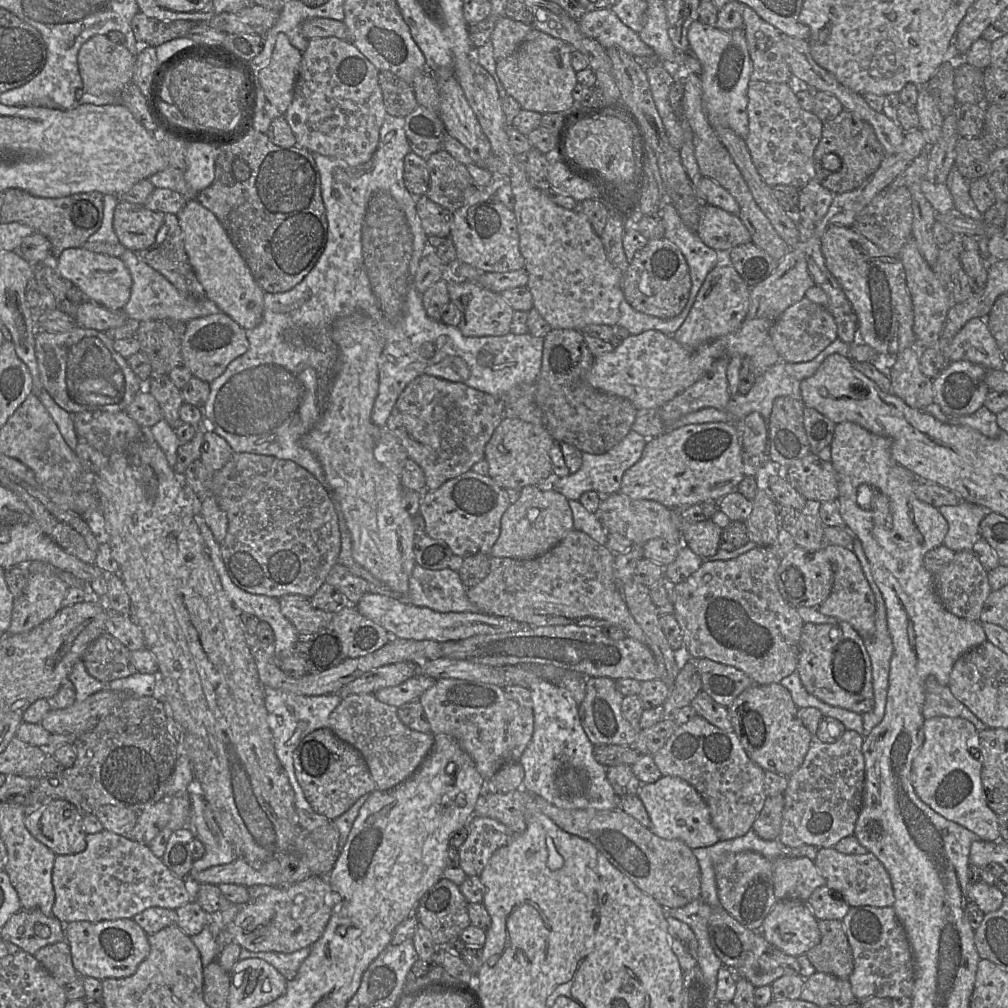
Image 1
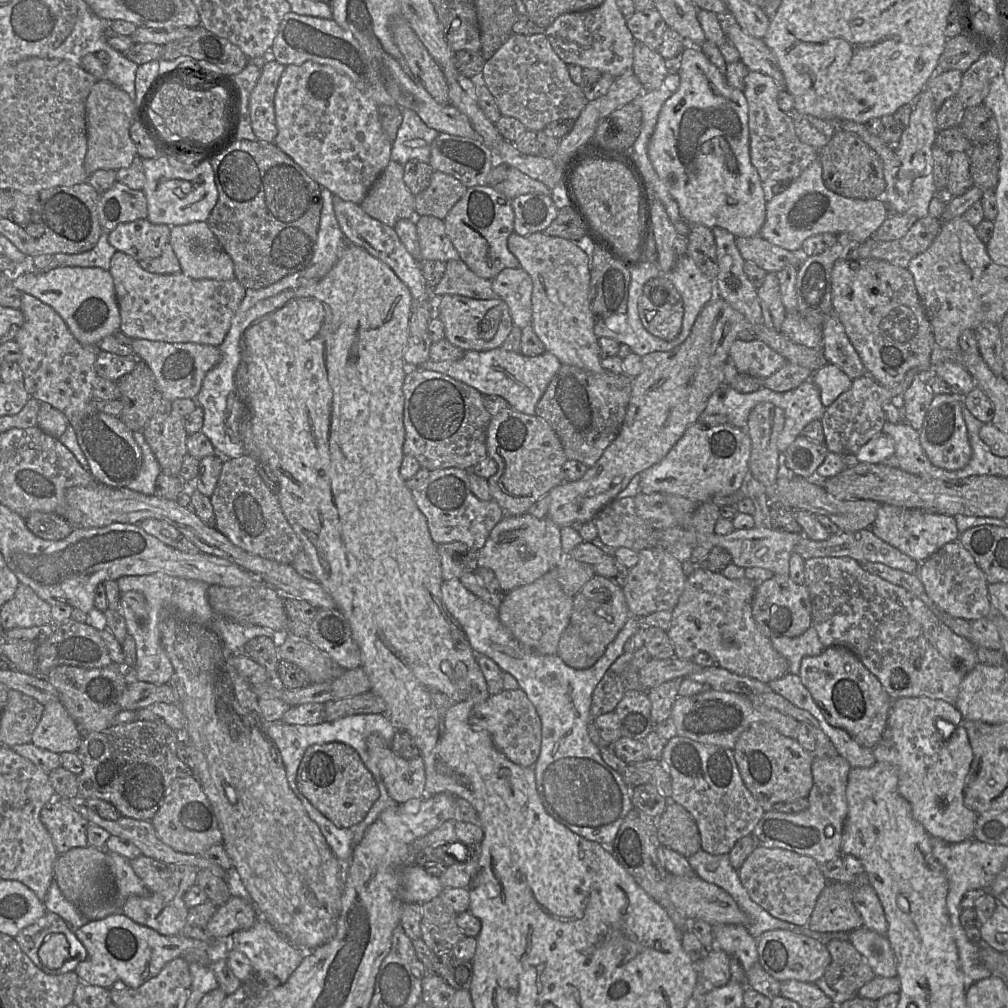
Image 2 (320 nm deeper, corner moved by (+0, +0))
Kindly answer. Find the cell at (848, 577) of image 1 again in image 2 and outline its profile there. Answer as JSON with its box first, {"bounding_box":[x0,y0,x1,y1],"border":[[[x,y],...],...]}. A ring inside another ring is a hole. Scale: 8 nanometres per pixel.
{"bounding_box":[805,557,980,705],"border":[[[819,557],[812,558],[805,561],[805,584],[811,600],[812,605],[812,626],[816,629],[821,643],[825,648],[831,646],[841,646],[852,651],[866,668],[873,673],[882,684],[883,688],[889,697],[895,701],[900,698],[911,697],[928,697],[931,699],[944,700],[950,704],[956,705],[959,686],[963,679],[980,663],[977,658],[976,646],[967,638],[955,634],[947,625],[941,622],[937,616],[926,606],[926,604],[910,593],[906,589],[892,584],[879,576],[869,573],[861,565],[850,557]],[[896,671],[901,671],[906,674],[907,683],[905,686],[897,686],[892,682],[892,676]]]}

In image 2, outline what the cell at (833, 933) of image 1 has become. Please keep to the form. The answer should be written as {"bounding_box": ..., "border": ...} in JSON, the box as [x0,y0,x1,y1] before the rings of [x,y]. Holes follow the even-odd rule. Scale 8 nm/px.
{"bounding_box":[823,939,876,995],"border":[[[833,939],[826,946],[831,955],[831,962],[823,978],[834,991],[856,995],[861,987],[876,977],[866,959],[848,940]]]}

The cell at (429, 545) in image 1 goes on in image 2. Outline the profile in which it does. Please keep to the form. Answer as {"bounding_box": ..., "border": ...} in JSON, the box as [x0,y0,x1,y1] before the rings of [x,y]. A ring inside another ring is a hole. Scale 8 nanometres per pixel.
{"bounding_box":[437,542,479,580],"border":[[[462,542],[438,544],[437,550],[441,557],[443,580],[460,579],[463,574],[475,572],[478,568],[479,551]]]}

